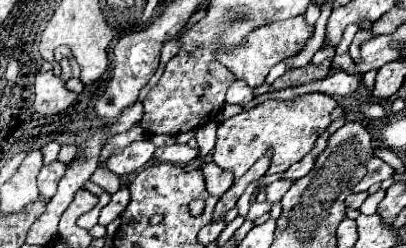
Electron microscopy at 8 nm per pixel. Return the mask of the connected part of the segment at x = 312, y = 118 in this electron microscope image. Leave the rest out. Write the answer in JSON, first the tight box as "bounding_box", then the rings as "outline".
{"bounding_box":[212,93,338,181],"outline":[[[308,93],[290,103],[284,101],[264,101],[254,109],[248,109],[240,115],[234,115],[218,125],[216,147],[212,159],[218,167],[232,171],[234,181],[240,179],[266,151],[274,151],[268,175],[284,173],[290,165],[300,161],[306,153],[312,151],[316,139],[330,127],[332,111],[338,107],[336,99],[326,93]]]}

